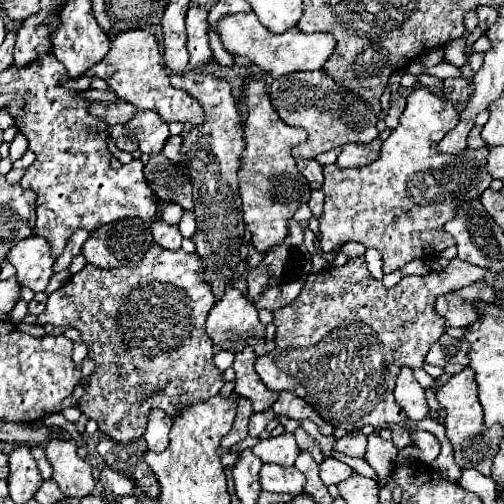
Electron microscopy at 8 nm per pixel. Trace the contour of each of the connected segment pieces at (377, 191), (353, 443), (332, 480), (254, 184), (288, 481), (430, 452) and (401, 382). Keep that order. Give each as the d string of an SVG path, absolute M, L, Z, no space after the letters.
M416 88L408 96L408 104L400 116L398 128L394 128L390 138L382 144L382 152L376 162L358 168L338 168L336 164L324 166L322 192L326 194L326 202L324 214L320 216L322 250L332 252L340 242L360 242L366 248L376 248L382 254L384 274L390 274L414 258L430 260L448 246L454 246L454 238L444 232L444 224L456 216L456 208L462 204L462 200L480 198L492 182L492 176L486 170L486 158L490 152L488 146L480 150L462 150L462 158L438 152L438 142L444 138L444 134L456 128L458 120L460 114L450 100L438 98L428 88Z
M354 434L354 436L344 436L336 442L336 450L346 454L346 456L354 456L354 458L364 458L366 454L366 446L368 446L368 438L364 434Z
M326 458L326 460L320 464L320 478L322 478L322 482L324 482L326 486L330 486L330 484L340 484L340 482L344 482L346 478L350 478L352 474L354 474L354 470L352 470L348 464L344 464L344 462L336 460L336 458Z
M248 80L246 106L248 120L242 126L246 148L242 154L242 174L238 174L240 196L244 222L252 232L252 244L258 252L264 254L284 242L284 238L290 234L288 220L292 220L294 212L310 200L310 186L298 172L296 160L292 158L292 148L298 146L300 140L308 140L308 134L306 130L292 128L278 118L262 80Z
M264 464L260 468L260 486L264 492L288 492L300 494L304 486L304 474L296 468L282 468L276 464Z
M410 430L410 436L412 436L412 440L418 444L418 448L422 452L420 460L426 462L426 464L434 462L436 456L440 454L438 438L434 434L430 434L430 432L420 432L420 430Z
M408 366L400 368L400 374L396 378L394 396L408 418L424 420L428 416L428 404L426 404L424 388L416 382L412 368L408 368Z

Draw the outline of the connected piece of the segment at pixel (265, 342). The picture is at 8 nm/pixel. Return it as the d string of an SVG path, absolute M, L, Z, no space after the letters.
M250 338L250 342L248 342L248 344L254 348L254 352L256 352L258 356L264 356L264 354L268 354L268 352L272 352L272 350L276 348L274 340L270 340L270 338L260 338L260 340Z

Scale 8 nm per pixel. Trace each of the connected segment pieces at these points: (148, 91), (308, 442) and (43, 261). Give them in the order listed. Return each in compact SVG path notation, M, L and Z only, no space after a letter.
M130 30L130 32L122 32L120 36L114 36L112 48L106 54L106 58L88 72L92 76L106 80L118 98L138 108L156 110L166 122L182 122L190 126L198 126L204 122L202 106L184 90L176 90L170 84L168 70L162 64L158 42L148 30Z
M298 428L298 430L294 432L294 436L296 436L296 442L298 442L300 450L310 452L310 454L312 454L312 458L314 458L318 464L324 460L324 454L322 454L322 450L320 450L318 442L316 442L308 432L304 432L302 428Z
M30 236L18 242L10 250L8 262L16 268L20 284L34 292L44 292L54 274L52 272L54 258L50 242L44 240L42 236Z

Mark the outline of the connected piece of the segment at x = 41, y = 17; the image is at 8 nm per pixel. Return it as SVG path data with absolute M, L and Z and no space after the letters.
M42 10L42 14L34 14L22 22L14 46L16 68L30 66L42 54L50 52L50 32L54 32L54 26L58 26L58 14L50 14L50 10Z

